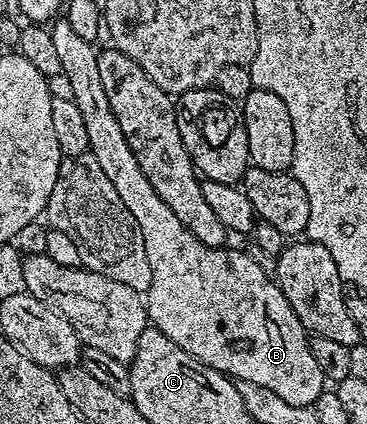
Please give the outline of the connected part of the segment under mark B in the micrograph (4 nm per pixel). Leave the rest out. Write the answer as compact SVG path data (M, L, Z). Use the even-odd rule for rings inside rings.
M66 20L56 21L54 25L50 27L53 45L61 59L62 77L71 81L69 97L77 104L77 108L81 108L81 117L85 119L85 133L91 145L89 153L97 160L97 164L101 164L101 172L105 172L113 188L117 188L121 204L129 208L133 220L137 220L137 228L141 228L141 240L145 240L145 256L149 256L149 268L153 268L153 280L145 295L150 325L169 336L177 348L185 348L189 356L204 362L209 368L220 370L222 374L239 382L261 384L261 388L277 392L277 396L281 396L288 404L312 406L325 389L325 379L321 368L317 368L317 360L313 360L308 331L304 330L293 308L289 308L289 300L285 300L274 277L268 271L267 274L263 271L261 263L254 262L249 255L239 250L201 244L201 240L197 240L197 236L193 236L193 232L189 232L189 228L185 228L185 224L173 216L169 204L165 204L165 200L153 192L153 184L145 180L145 172L141 172L137 156L133 156L133 148L129 148L129 140L125 140L125 132L121 132L121 124L117 124L105 84L101 84L100 51L92 43L81 40L81 36L69 28Z

